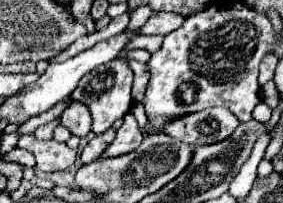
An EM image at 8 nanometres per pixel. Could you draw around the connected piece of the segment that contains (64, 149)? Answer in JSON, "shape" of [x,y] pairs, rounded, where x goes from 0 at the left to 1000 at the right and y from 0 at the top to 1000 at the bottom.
{"shape":[[[99,660],[71,670],[57,729],[85,729],[85,739],[113,749],[127,778],[127,828],[148,847],[233,837],[269,788],[269,739],[247,739],[226,700],[198,700],[198,690],[148,700]]]}

